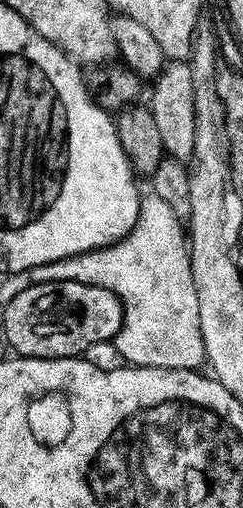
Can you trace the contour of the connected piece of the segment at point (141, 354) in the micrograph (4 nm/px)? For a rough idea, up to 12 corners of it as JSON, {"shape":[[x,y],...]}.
{"shape":[[138,202],[121,241],[29,270],[122,300],[127,366],[206,365],[188,233]]}

